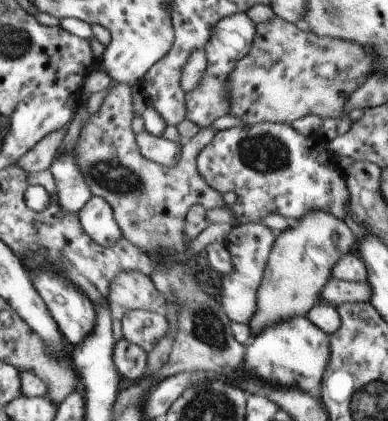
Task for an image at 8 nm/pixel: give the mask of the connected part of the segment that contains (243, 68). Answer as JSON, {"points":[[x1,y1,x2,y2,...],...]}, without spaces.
{"points":[[274,17,270,22,257,24,256,36,248,54,236,63,234,72,228,78,228,94,230,94,230,112,236,118,242,118,244,125,260,124,260,122,293,123,306,115,322,118,333,118,337,121,346,116,344,106,348,98,356,92,370,76,372,62,360,46,348,44,340,38,316,36,314,32,298,28,282,18]]}

